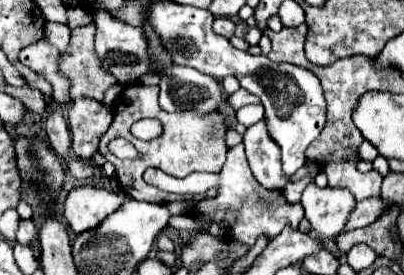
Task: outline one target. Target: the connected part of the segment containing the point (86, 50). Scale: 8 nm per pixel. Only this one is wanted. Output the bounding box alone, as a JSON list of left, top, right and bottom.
[59,24,115,100]

